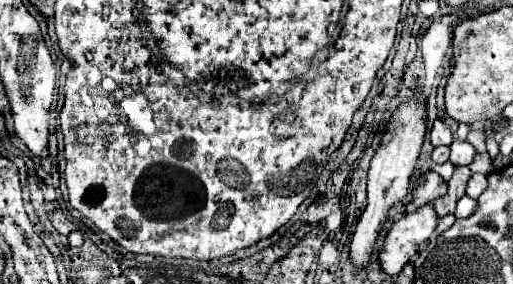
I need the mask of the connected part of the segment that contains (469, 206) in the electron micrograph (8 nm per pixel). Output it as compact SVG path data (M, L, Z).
M463 196L459 202L457 202L457 208L455 208L455 218L467 218L475 212L477 208L477 200L469 198L469 196Z

